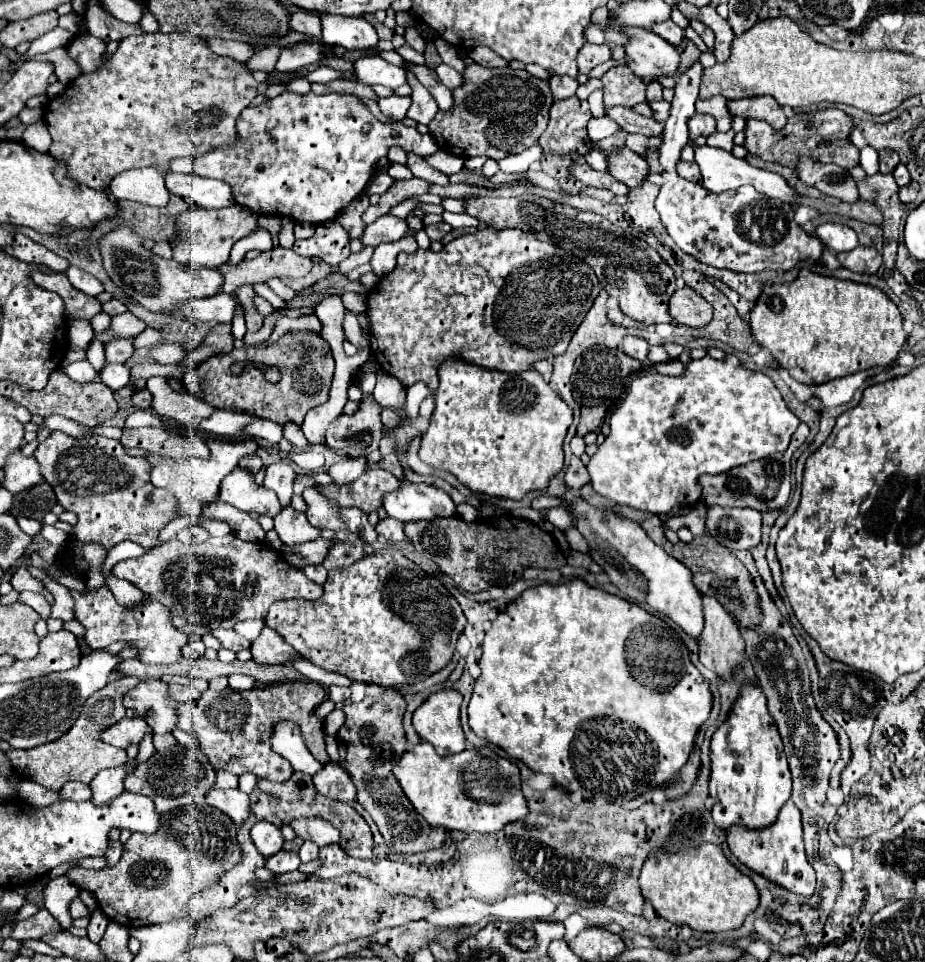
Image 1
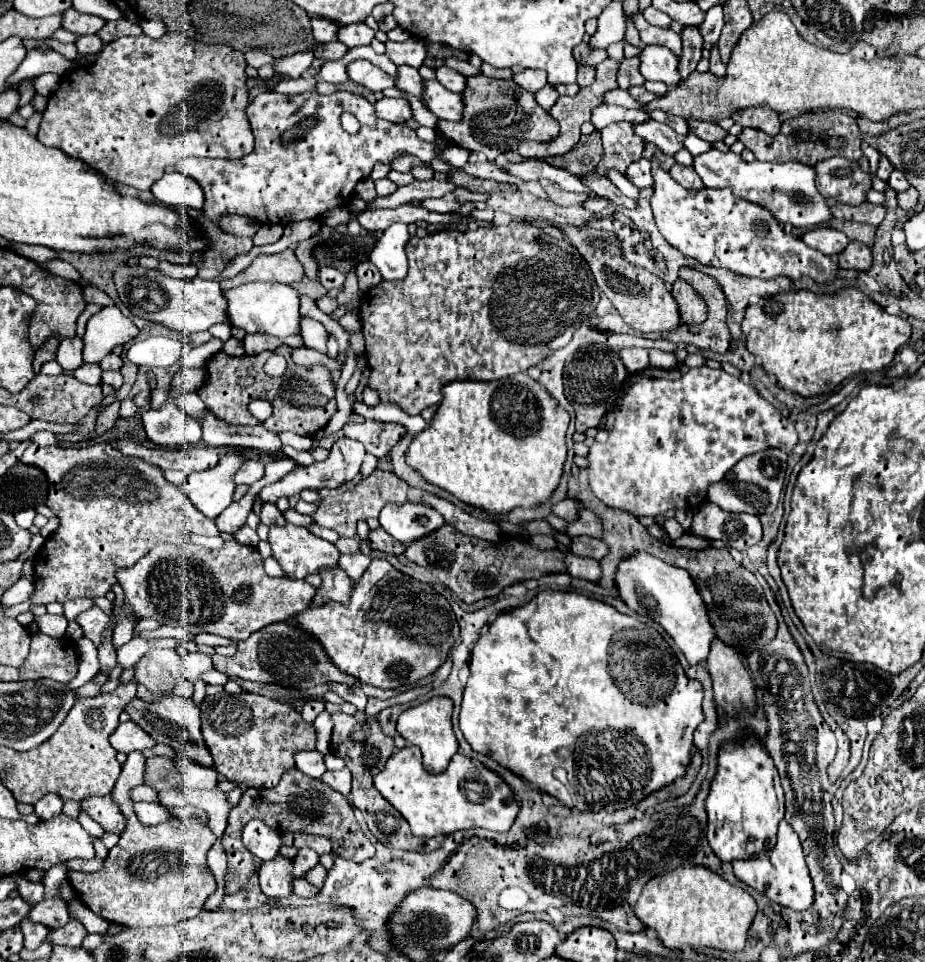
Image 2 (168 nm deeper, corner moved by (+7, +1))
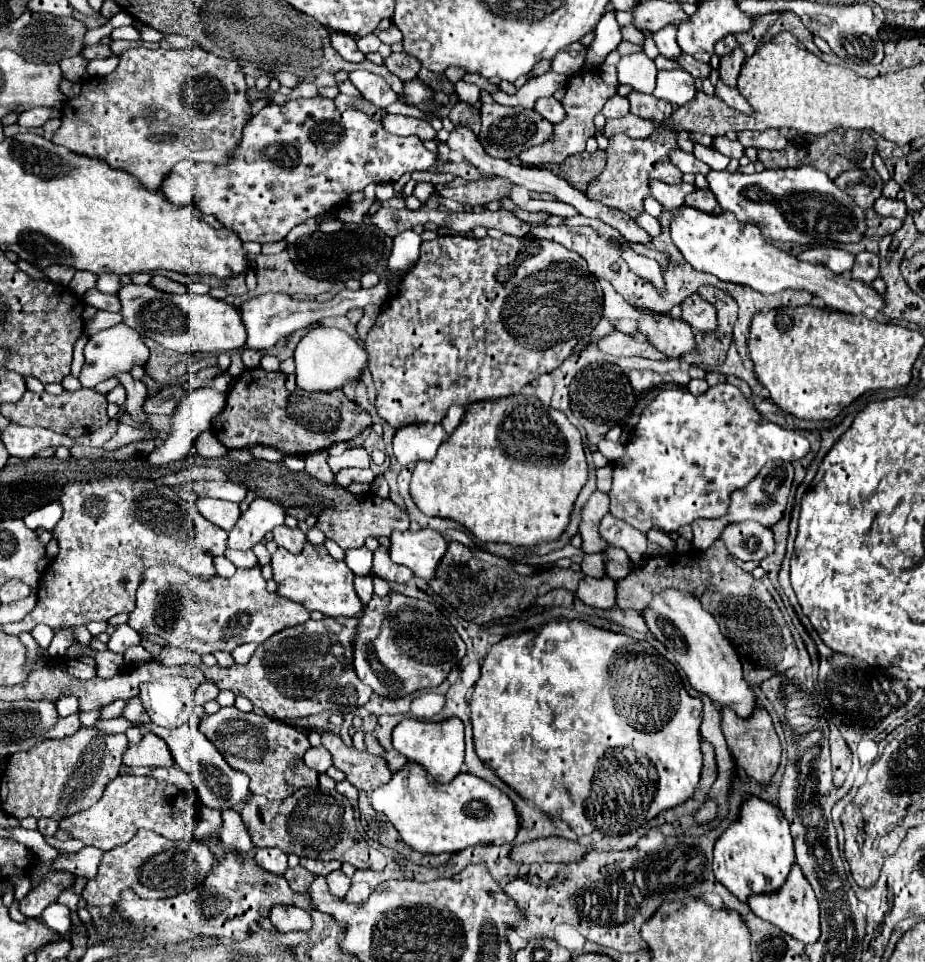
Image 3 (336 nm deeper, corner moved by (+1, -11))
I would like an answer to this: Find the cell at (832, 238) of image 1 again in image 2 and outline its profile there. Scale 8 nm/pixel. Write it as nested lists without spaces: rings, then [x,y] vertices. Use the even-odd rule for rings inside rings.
[[[819,226],[819,228],[805,232],[803,242],[827,256],[833,256],[833,254],[839,254],[841,250],[845,250],[845,246],[849,244],[849,238],[839,230]]]

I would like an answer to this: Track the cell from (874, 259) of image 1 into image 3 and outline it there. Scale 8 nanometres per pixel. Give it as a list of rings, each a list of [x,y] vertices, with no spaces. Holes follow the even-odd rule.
[[[873,252],[857,254],[855,256],[855,266],[851,270],[851,276],[871,284],[879,276],[879,256],[873,254]]]

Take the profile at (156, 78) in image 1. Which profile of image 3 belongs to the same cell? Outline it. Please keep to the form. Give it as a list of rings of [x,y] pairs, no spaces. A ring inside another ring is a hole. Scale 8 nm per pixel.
[[[131,48],[119,56],[119,66],[111,74],[83,82],[81,96],[65,102],[61,128],[55,136],[51,136],[51,140],[77,154],[101,158],[113,168],[139,178],[145,188],[159,190],[163,178],[181,160],[229,160],[229,150],[239,144],[243,126],[251,118],[251,106],[245,98],[245,90],[247,86],[239,64],[219,58],[203,48]]]

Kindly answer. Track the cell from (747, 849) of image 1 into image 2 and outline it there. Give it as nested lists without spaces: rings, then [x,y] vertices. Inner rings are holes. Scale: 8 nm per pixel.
[[[787,820],[779,822],[777,844],[773,848],[763,850],[757,856],[751,856],[747,860],[733,860],[731,864],[733,864],[735,876],[741,882],[757,888],[759,892],[765,892],[769,898],[773,898],[773,902],[781,906],[801,912],[801,910],[807,910],[813,902],[813,884],[811,884],[811,876],[801,852],[801,842],[799,842],[797,832],[791,828]]]

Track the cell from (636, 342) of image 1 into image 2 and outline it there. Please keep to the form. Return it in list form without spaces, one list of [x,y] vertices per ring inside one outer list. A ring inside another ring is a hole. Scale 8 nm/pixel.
[[[623,348],[619,352],[625,368],[633,374],[633,372],[641,372],[649,366],[649,358],[647,358],[647,350],[645,348]]]

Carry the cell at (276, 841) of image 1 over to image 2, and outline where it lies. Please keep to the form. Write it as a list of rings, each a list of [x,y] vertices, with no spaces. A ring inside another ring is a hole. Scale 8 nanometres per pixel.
[[[251,820],[243,828],[243,842],[247,850],[259,860],[271,860],[281,848],[281,836],[263,820]]]

